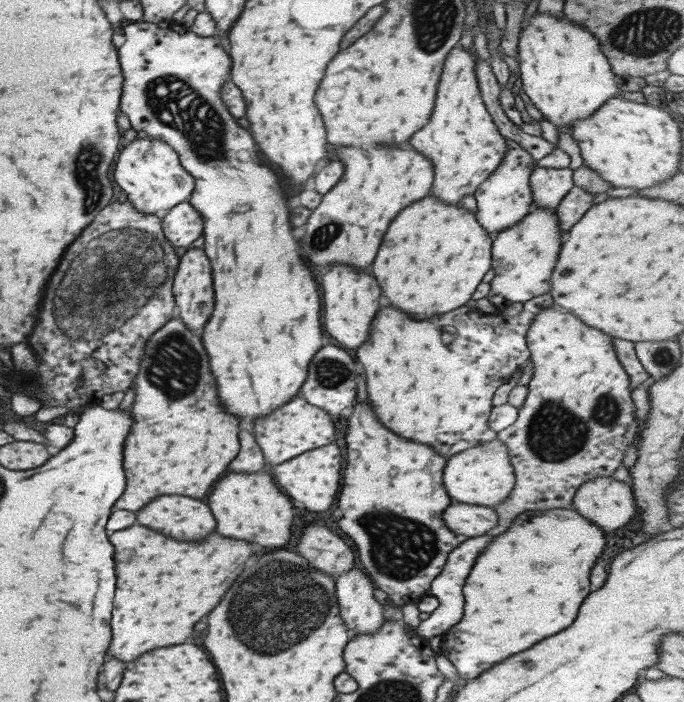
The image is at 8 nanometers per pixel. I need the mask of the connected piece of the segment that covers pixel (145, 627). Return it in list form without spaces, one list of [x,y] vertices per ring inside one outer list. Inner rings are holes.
[[[129,526],[119,532],[113,532],[109,536],[109,542],[115,548],[113,560],[117,576],[111,612],[109,658],[115,658],[125,664],[153,648],[183,644],[193,634],[195,622],[215,608],[215,604],[223,598],[223,594],[231,586],[231,582],[239,576],[245,560],[251,556],[249,544],[241,540],[229,540],[213,534],[199,544],[181,544],[143,526]]]

